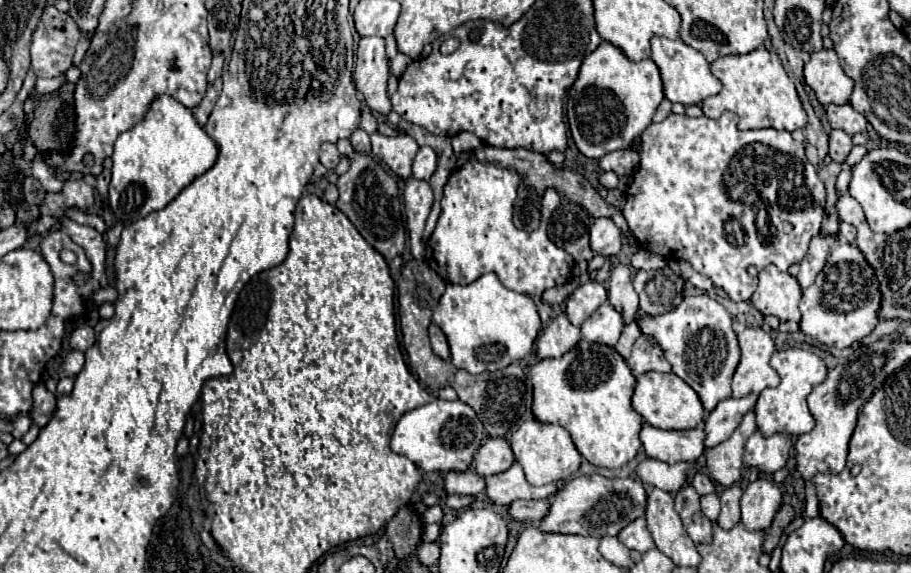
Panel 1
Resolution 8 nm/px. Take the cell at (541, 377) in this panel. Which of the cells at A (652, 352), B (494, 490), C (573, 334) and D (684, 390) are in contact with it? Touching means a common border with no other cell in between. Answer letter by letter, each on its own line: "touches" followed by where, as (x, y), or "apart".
A: touches (630, 369)
B: apart
C: touches (562, 355)
D: touches (631, 402)

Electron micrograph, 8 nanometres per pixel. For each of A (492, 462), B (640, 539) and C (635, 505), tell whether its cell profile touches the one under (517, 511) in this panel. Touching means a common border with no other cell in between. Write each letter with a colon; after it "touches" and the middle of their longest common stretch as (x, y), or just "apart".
A: apart
B: apart
C: touches (548, 511)

